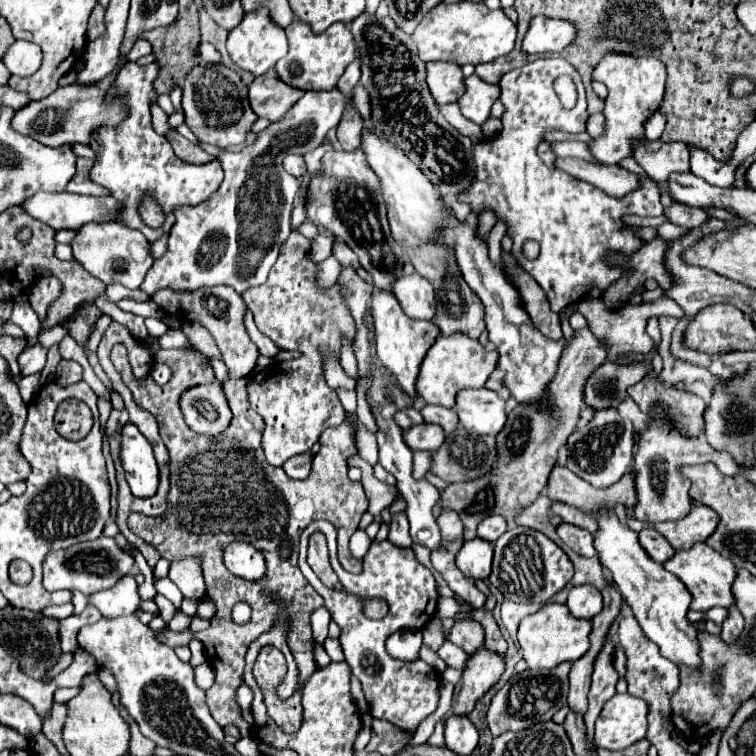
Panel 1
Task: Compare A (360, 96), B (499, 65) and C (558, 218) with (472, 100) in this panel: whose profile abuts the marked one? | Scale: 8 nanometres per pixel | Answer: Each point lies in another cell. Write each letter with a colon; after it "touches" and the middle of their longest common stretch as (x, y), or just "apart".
A: apart
B: touches (484, 80)
C: touches (500, 92)

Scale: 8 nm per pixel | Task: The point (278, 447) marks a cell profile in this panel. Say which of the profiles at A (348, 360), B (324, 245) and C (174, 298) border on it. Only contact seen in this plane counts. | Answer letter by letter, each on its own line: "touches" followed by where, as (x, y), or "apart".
A: touches (340, 346)
B: touches (307, 253)
C: touches (244, 301)

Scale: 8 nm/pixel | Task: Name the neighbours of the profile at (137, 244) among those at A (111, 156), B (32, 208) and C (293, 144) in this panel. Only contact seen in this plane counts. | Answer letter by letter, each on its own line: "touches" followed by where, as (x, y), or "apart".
A: touches (133, 229)
B: touches (94, 222)
C: touches (146, 273)

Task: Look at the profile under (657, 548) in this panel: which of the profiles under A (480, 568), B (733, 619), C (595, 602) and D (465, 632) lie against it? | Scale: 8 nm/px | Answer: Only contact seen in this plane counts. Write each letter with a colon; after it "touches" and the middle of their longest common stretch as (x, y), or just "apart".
A: apart
B: apart
C: apart
D: apart

